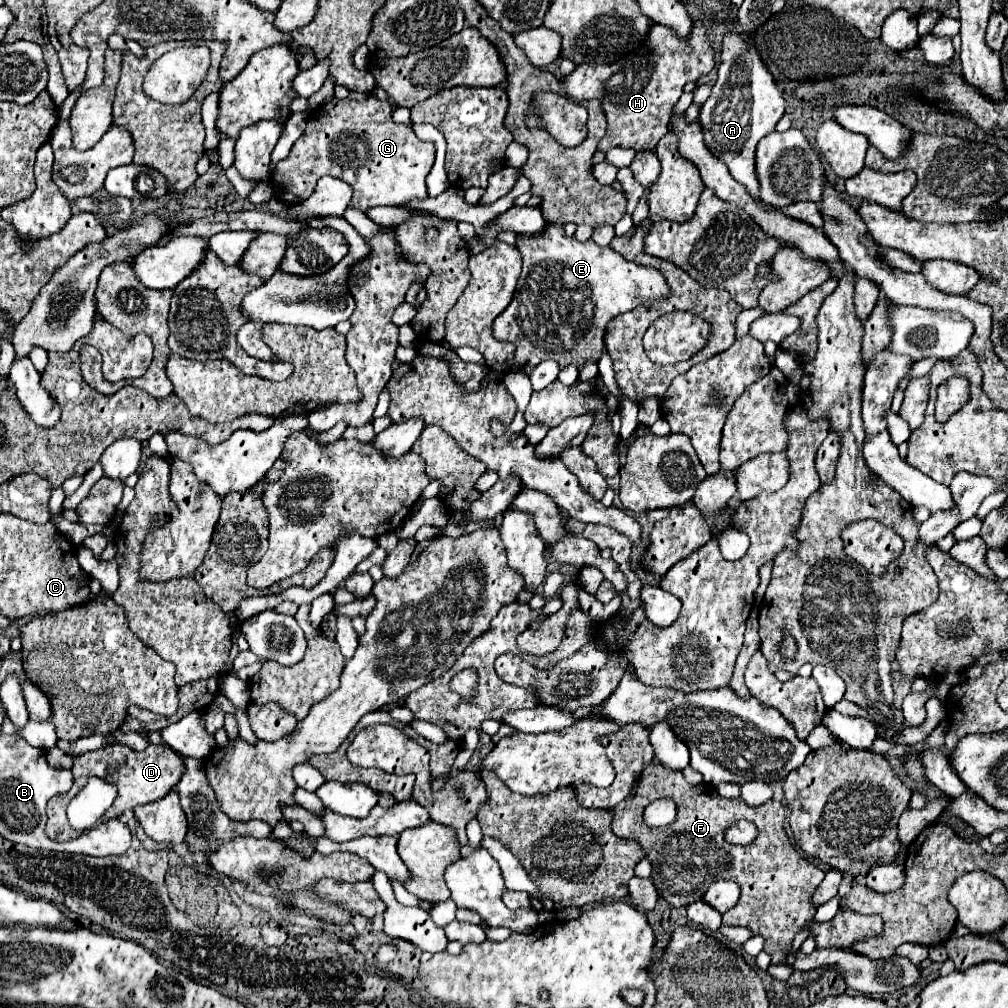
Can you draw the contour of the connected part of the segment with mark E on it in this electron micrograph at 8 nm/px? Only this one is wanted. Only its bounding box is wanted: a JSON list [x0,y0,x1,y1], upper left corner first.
[493,224,669,372]

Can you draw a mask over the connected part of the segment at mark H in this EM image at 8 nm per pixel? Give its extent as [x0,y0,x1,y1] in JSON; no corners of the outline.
[565,20,715,152]

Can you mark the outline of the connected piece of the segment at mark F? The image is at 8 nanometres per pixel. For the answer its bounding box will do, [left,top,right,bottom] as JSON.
[611,762,825,964]

